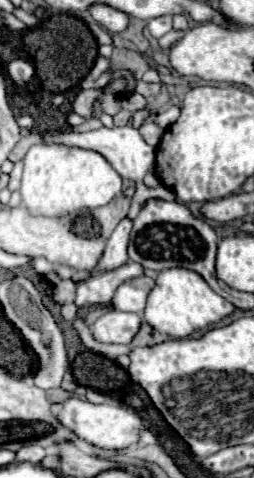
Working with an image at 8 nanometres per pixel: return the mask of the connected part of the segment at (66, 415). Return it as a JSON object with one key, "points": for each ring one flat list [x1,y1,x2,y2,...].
{"points":[[68,398,64,402,64,408,58,414,58,418,80,440,106,448,106,450,124,450,124,448,136,444,144,430,142,418,132,408,120,406,120,404,92,404,88,400,80,400,80,398]]}

